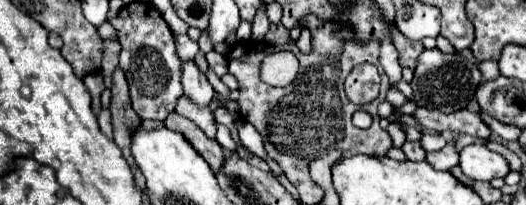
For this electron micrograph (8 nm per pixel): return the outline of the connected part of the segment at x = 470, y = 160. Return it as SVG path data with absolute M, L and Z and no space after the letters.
M484 143L464 147L460 151L460 167L464 175L478 181L492 181L494 177L506 177L510 173L508 161L500 153L490 151Z

